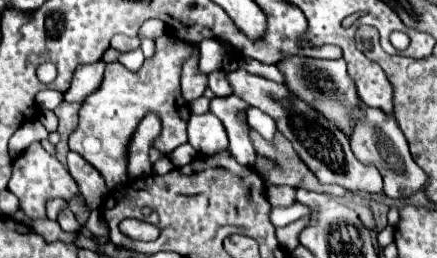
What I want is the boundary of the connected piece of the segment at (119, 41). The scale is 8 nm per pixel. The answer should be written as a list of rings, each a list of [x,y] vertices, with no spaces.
[[[116,34],[110,42],[112,48],[116,50],[122,50],[122,52],[128,52],[128,50],[136,50],[140,46],[140,40],[138,38],[128,38],[128,36],[122,36],[122,34]]]

